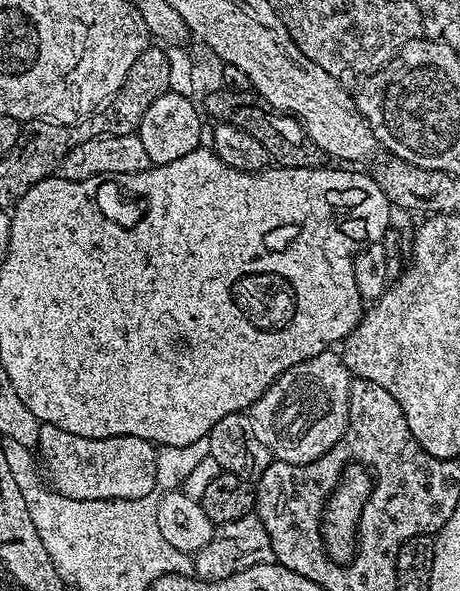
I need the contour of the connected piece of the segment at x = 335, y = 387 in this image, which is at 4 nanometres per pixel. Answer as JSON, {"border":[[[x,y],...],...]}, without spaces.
{"border":[[[335,352],[318,354],[284,372],[249,411],[253,432],[269,448],[272,459],[300,466],[315,462],[334,448],[351,419],[352,379],[351,371]]]}

